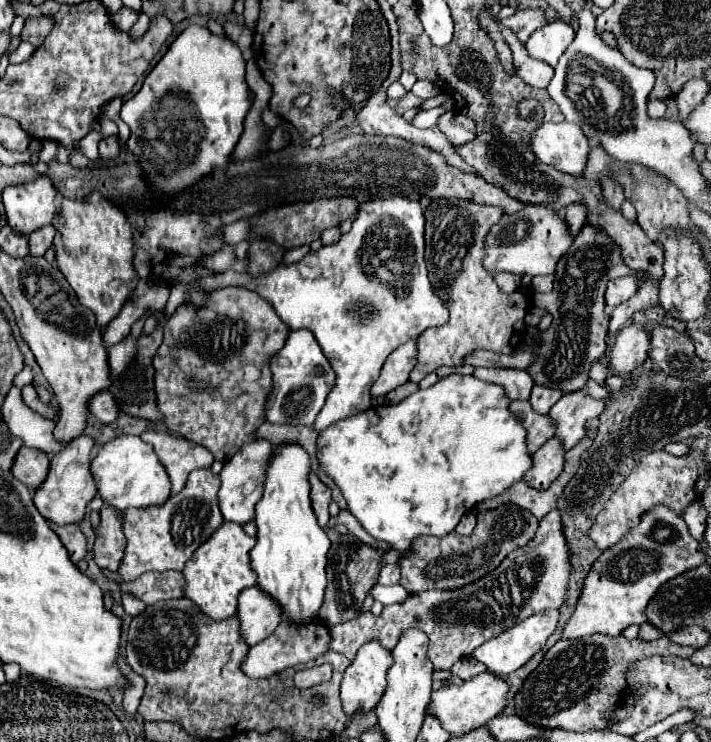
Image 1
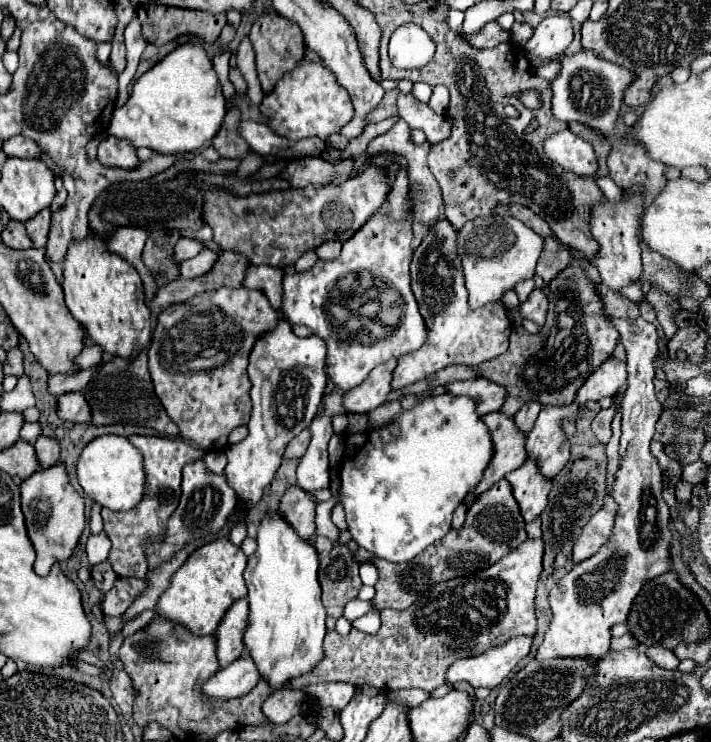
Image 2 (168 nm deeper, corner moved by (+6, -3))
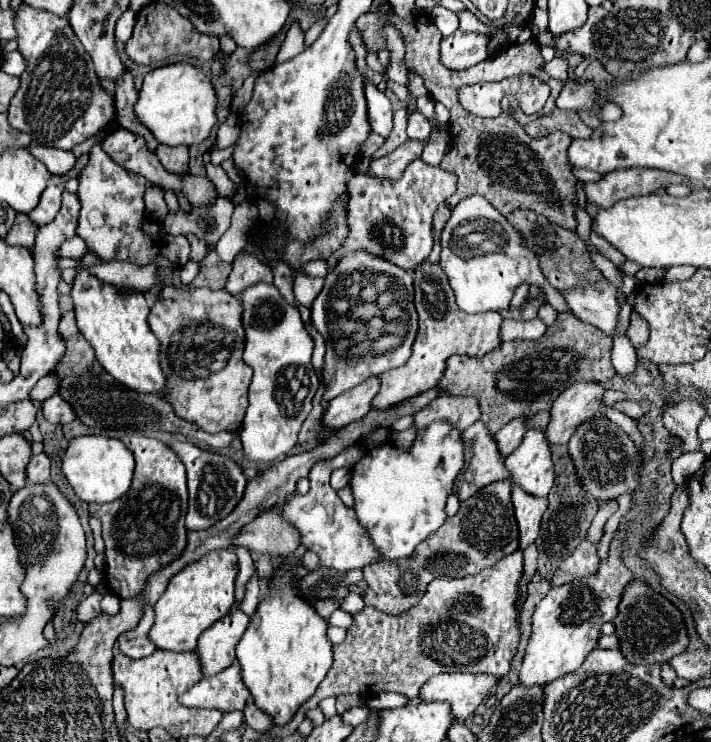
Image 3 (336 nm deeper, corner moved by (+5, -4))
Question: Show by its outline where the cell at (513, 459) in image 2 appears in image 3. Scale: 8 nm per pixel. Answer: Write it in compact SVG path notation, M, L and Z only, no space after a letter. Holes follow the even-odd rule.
M475 421L469 429L465 429L461 433L461 439L467 445L465 453L469 453L469 461L465 463L465 469L457 475L455 495L459 497L459 501L469 499L483 485L499 479L509 479L503 459L497 455L497 443L481 421Z

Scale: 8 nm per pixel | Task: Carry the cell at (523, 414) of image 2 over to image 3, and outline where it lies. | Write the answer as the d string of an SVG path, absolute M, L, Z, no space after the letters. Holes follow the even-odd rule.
M523 419L511 421L509 425L505 425L501 431L495 433L495 441L497 441L497 449L501 453L501 457L509 457L517 445L521 445L521 439L525 435L525 425Z

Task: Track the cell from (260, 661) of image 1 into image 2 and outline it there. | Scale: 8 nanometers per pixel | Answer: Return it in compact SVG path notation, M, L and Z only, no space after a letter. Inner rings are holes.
M244 652L238 660L228 664L226 668L218 670L206 684L204 694L218 700L240 698L248 694L260 680L260 672L256 672L256 664L252 664L252 656Z

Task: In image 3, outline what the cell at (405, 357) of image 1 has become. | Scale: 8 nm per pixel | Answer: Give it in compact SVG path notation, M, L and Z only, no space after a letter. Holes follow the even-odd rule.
M369 377L351 391L341 393L329 401L329 407L321 415L321 427L341 429L353 421L363 419L371 411L371 401L379 391L379 377Z

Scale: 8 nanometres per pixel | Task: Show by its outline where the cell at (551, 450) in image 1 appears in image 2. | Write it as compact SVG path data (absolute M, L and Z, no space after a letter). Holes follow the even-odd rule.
M526 460L518 470L508 472L504 476L512 490L514 498L520 504L522 518L526 522L532 522L536 516L542 514L548 502L548 492L552 490L552 480L546 476L540 476L540 468L536 468L536 460Z

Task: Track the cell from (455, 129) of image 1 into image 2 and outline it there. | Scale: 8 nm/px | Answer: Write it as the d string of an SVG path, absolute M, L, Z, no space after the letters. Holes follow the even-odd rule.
M400 94L398 98L398 114L402 120L408 122L410 128L420 128L430 144L438 144L446 140L450 134L450 122L440 114L436 114L428 104L418 102L412 94Z

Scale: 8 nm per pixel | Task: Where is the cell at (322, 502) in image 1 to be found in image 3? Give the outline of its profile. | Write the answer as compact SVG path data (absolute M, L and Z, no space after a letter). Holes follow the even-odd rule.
M269 509L241 529L231 541L233 547L245 547L257 555L289 557L299 547L299 533L293 525L281 521L277 509Z

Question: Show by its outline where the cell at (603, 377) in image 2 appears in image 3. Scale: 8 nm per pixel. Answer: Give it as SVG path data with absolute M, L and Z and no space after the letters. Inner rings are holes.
M581 381L577 385L569 385L569 389L565 389L565 393L553 401L549 411L551 419L545 429L545 439L549 445L569 443L575 427L597 415L603 393L605 389L599 383Z

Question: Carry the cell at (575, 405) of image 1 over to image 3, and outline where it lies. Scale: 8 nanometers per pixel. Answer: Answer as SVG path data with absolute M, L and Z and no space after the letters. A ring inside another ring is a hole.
M527 431L515 453L505 459L505 469L509 471L511 485L521 487L525 493L535 497L547 497L553 487L555 473L549 443L543 431Z

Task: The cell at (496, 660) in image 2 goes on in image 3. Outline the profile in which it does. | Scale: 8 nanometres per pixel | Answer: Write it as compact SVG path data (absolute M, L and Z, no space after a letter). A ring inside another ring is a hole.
M441 673L431 677L421 687L421 701L447 701L451 705L453 721L469 719L487 697L489 689L497 683L493 675L469 675L469 673Z

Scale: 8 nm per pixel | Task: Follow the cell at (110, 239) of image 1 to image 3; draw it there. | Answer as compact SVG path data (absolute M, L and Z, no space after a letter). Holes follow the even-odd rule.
M77 271L71 299L75 305L77 327L91 343L99 365L119 383L137 393L155 393L165 399L165 375L159 365L159 341L147 325L149 305L143 293L131 295L117 293L115 287L99 281L97 277Z

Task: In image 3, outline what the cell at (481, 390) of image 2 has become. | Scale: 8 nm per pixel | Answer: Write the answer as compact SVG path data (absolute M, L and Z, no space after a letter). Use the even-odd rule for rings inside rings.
M437 397L431 405L427 405L425 409L421 409L419 413L415 413L413 425L415 429L423 429L429 427L433 421L447 421L453 423L455 429L463 431L469 425L473 425L479 419L481 411L477 407L477 399L475 397Z

